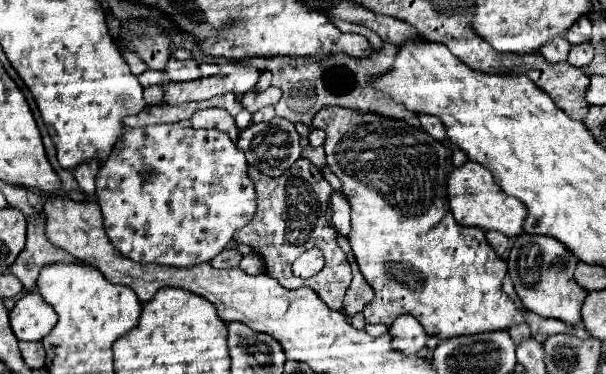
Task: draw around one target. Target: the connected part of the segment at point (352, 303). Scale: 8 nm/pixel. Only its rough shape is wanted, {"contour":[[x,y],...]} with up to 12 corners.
{"contour":[[336,232],[354,274],[344,296],[344,314],[354,316],[374,298],[374,290],[360,274],[348,240]]}

